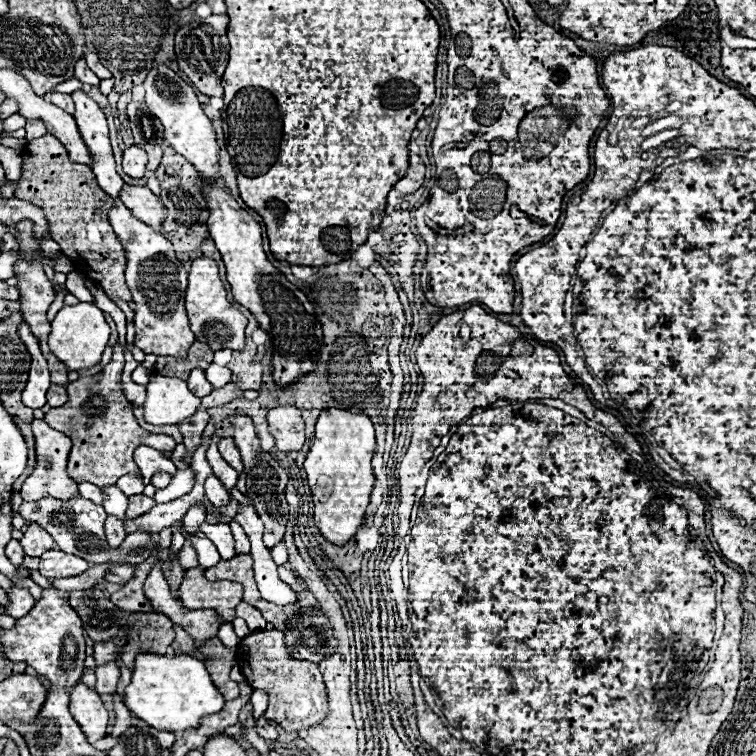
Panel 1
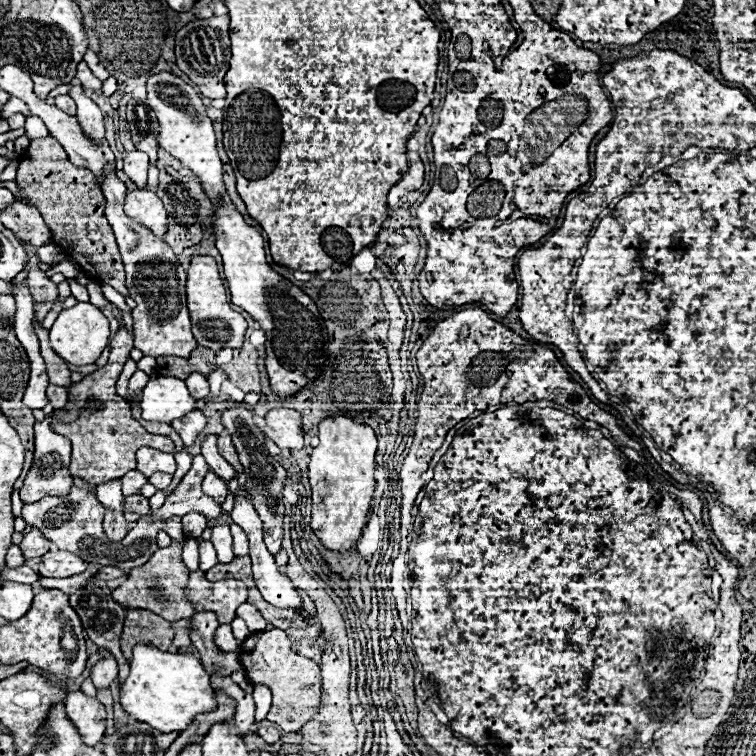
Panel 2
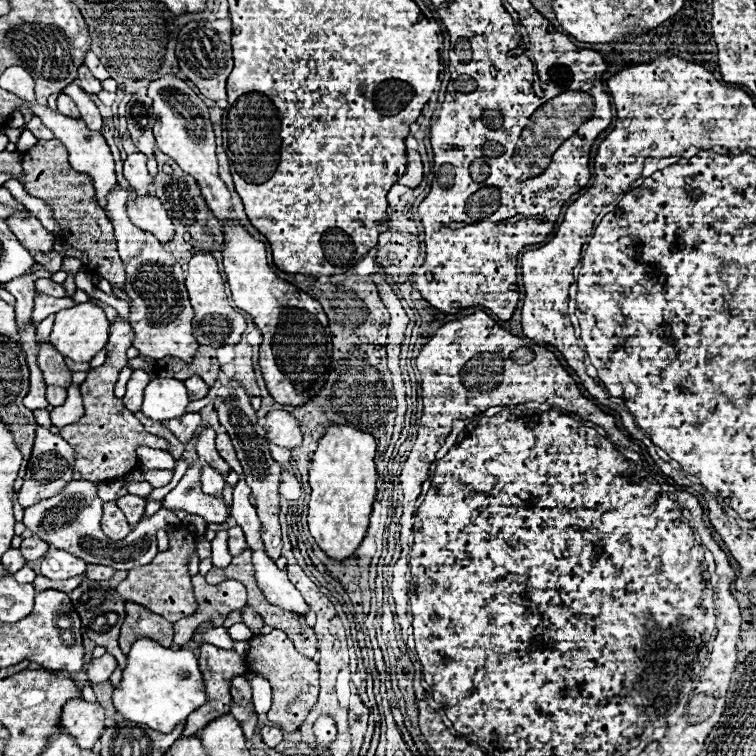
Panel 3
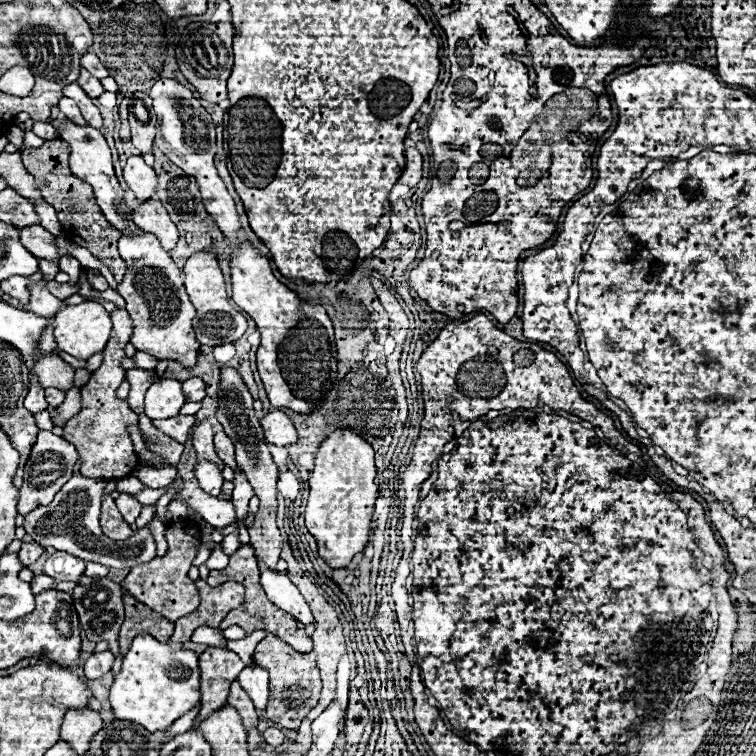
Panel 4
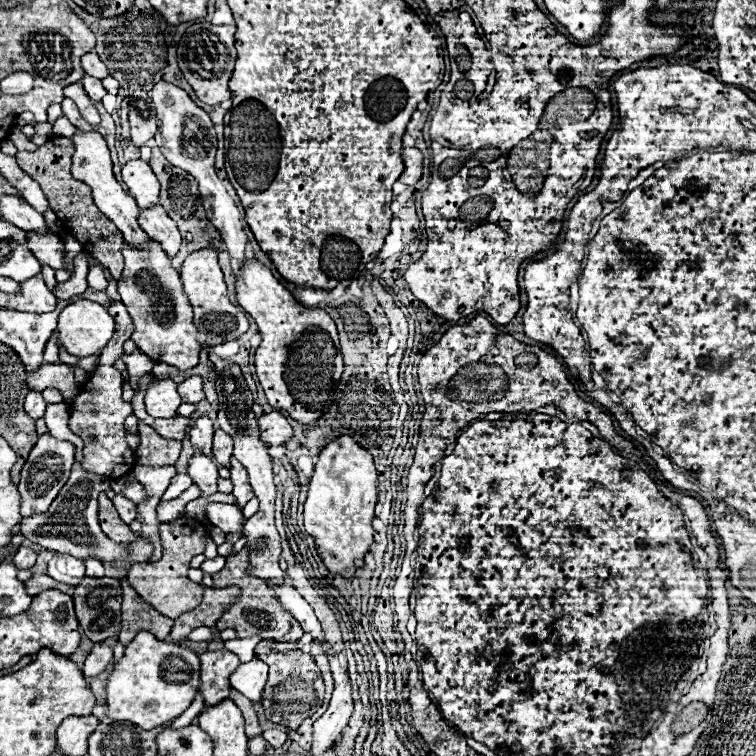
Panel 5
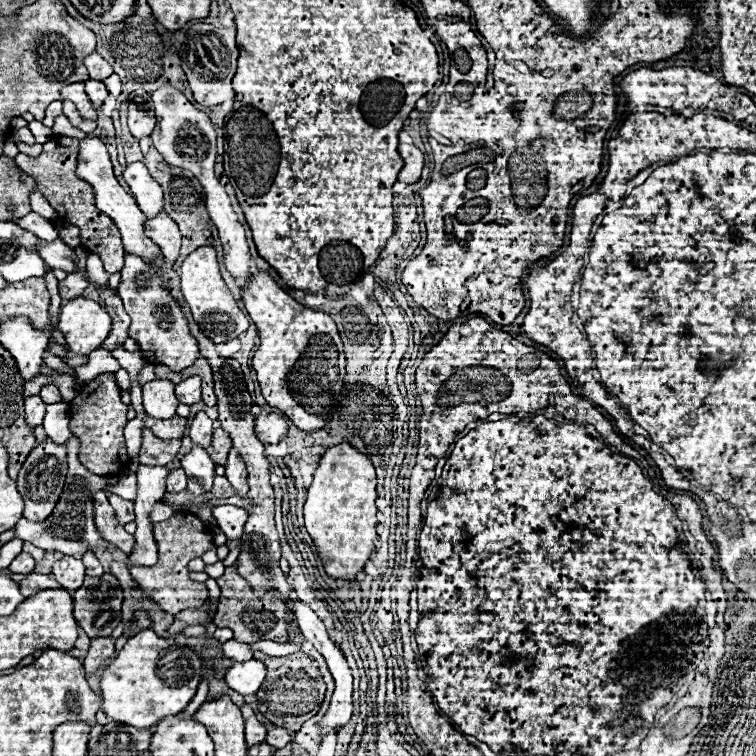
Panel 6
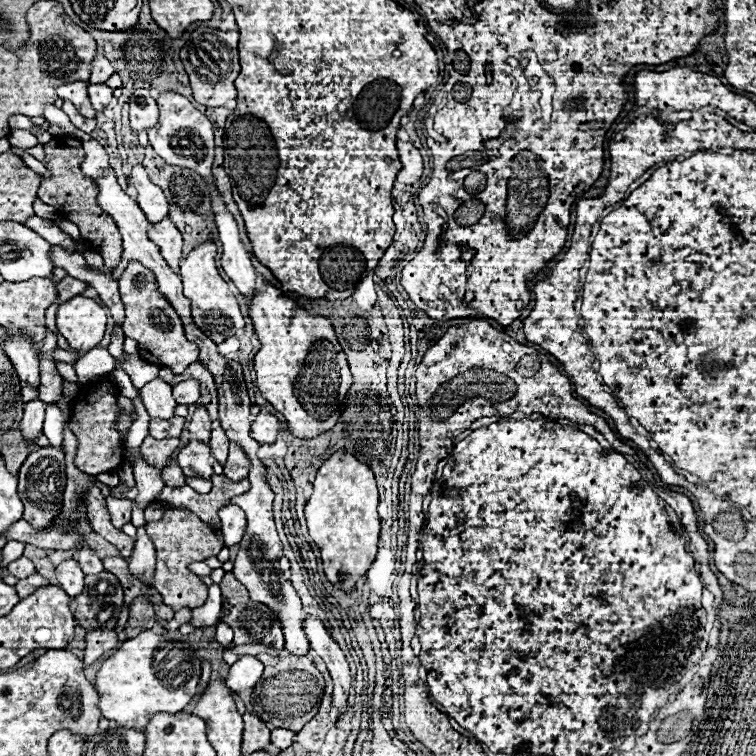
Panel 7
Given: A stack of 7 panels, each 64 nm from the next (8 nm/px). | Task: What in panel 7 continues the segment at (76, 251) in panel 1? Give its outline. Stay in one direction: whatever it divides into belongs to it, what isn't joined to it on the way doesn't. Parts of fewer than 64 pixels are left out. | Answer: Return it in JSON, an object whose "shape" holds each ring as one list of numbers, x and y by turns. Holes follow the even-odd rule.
{"shape":[[54,136,48,144,44,144,44,154,46,154,44,166,50,172,50,178,42,178,40,182,40,188,38,188,40,200,54,206,64,220,78,224,82,238,86,238,90,244,90,250,102,254,106,268,114,270,122,260,122,238,116,228,116,222,108,214,104,214,104,210,100,210,96,202,98,186,80,172,80,162,84,158,84,150,80,142,68,136,62,136,62,138]]}

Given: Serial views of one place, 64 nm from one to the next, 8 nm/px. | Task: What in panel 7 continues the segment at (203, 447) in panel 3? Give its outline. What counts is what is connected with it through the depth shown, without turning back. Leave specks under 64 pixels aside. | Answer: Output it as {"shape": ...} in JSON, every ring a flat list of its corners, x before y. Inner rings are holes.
{"shape":[[198,406,198,410,192,416,188,430,190,430,192,438,200,438,200,442,208,442,208,434,212,432,212,422,210,422,204,406]]}

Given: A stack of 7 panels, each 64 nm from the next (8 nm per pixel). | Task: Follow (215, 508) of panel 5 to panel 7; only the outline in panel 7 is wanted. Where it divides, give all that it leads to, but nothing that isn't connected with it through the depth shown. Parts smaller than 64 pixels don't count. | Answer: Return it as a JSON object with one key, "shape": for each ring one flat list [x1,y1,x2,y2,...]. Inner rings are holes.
{"shape":[[228,504,218,510,220,522,222,522,222,534,224,534,224,544,234,546,242,540,244,530,246,530,246,514,240,510,240,506]]}

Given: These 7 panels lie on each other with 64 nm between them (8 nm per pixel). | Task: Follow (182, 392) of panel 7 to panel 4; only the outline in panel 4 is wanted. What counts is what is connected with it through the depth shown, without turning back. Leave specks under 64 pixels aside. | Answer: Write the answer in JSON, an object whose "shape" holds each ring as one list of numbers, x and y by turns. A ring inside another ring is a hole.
{"shape":[[198,376,184,380,182,390,184,390,184,396,188,398,188,402,200,402,206,398,206,386,204,386,202,378,198,378]]}

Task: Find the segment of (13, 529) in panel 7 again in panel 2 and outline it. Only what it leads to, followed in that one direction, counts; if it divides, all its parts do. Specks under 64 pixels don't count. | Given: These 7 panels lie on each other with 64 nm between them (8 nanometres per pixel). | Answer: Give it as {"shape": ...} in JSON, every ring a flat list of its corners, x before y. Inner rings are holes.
{"shape":[[72,486,70,494,66,496,46,496,38,502,24,504,22,508,22,518,30,524,42,530,46,538,50,538,60,550,68,550,80,558,84,558,90,564,100,564,100,566,118,566,124,570,132,570,136,566,142,566,148,562,148,558,154,554,156,546,156,534,158,530,166,530,168,522,160,520,150,520,142,518,136,522,132,530,132,542,110,542,102,530,104,522,104,506,96,500,94,494,80,490]]}

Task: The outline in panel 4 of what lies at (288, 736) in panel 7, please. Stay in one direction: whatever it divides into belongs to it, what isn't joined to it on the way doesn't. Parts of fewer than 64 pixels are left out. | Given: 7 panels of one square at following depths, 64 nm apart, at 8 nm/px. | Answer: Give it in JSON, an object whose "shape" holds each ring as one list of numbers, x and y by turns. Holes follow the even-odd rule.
{"shape":[[266,728,266,730,262,732,262,738,264,738,266,744,270,744,270,746,274,746,274,748,284,742,284,734,282,734,278,728]]}

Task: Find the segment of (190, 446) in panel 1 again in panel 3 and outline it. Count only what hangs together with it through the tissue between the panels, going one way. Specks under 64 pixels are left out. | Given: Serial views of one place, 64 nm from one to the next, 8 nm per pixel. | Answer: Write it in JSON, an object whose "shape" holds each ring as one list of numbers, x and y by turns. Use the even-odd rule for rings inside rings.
{"shape":[[188,412,180,418,164,421,164,426,168,426,180,442,188,444,192,440,192,436,196,434,196,430,200,430,202,422,200,422,200,414,198,412]]}

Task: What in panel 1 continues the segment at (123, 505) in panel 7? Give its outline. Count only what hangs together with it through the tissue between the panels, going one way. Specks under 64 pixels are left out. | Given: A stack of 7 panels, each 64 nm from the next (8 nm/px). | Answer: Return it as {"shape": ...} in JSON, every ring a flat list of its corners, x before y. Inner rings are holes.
{"shape":[[144,494,130,496,126,518,136,518,136,516,140,516,140,514,146,514,148,510,152,510,152,506,156,506,154,498,148,498,148,496,144,496]]}

